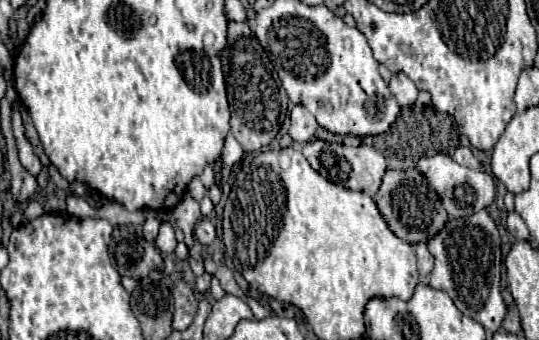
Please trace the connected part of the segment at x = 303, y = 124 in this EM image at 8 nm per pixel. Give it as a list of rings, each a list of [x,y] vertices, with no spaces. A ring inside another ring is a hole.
[[[298,104],[292,108],[292,112],[290,112],[290,136],[292,136],[292,140],[296,140],[300,144],[310,142],[316,128],[318,128],[318,122],[304,106]]]

